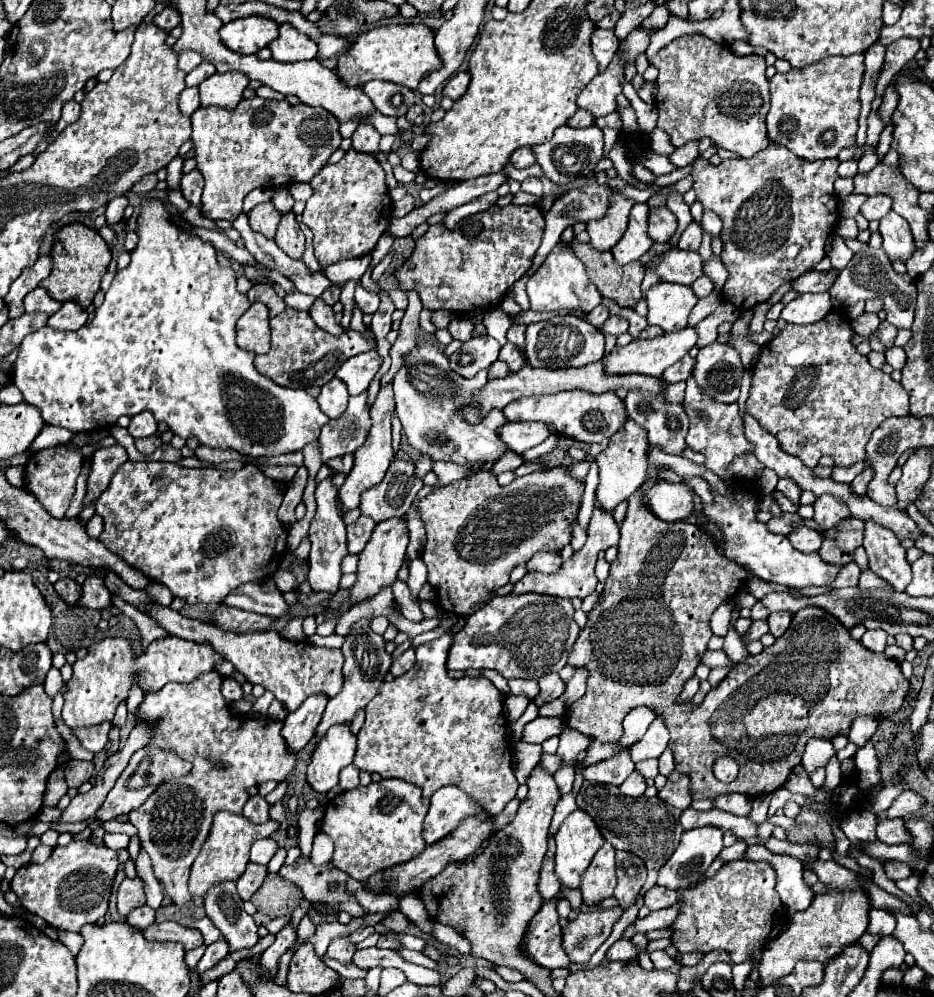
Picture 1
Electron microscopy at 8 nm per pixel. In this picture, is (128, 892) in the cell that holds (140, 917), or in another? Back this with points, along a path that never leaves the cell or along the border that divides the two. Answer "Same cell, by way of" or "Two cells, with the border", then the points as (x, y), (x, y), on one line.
Two cells, with the border (125, 921), (126, 918), (129, 916), (129, 913), (133, 909), (143, 907), (143, 905), (146, 905)

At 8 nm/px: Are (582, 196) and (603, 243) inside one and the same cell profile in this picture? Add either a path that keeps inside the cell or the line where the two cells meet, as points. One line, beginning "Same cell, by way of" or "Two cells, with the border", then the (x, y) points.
Two cells, with the border (586, 224), (590, 220), (597, 220), (605, 216), (605, 213), (607, 212), (608, 206), (611, 204), (613, 196), (612, 190), (609, 189), (609, 186)

